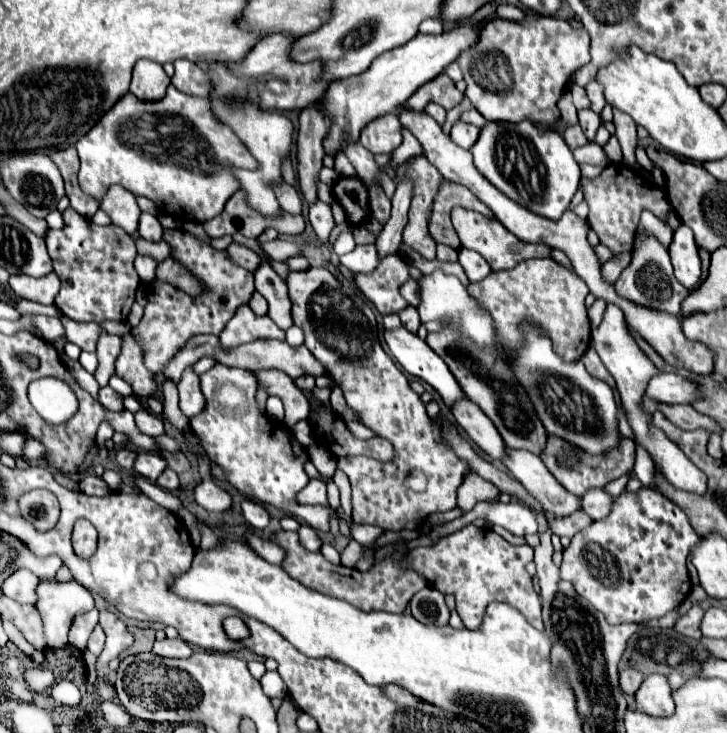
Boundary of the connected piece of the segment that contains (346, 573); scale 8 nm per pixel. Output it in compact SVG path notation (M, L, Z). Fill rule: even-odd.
M282 530L274 532L274 534L270 534L270 542L278 544L284 550L286 556L284 556L282 568L288 572L288 576L298 580L306 588L314 588L314 590L318 590L326 596L346 600L346 602L350 602L352 606L356 606L358 610L364 610L364 612L384 610L384 612L392 612L392 614L402 614L406 610L408 600L418 590L422 590L426 586L426 580L420 574L414 574L412 570L398 570L398 566L394 566L394 558L398 558L398 552L394 552L390 558L374 564L364 574L356 568L334 566L330 562L326 566L326 558L320 552L308 552L300 546L296 532L282 532ZM406 590L408 590L408 600L406 600Z

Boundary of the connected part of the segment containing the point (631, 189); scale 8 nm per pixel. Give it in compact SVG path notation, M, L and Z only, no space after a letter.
M611 164L607 166L596 178L582 178L580 180L580 188L584 192L584 200L588 202L590 206L590 214L588 214L588 224L590 228L598 234L600 242L604 246L608 246L612 250L612 254L620 254L620 252L630 252L630 246L632 246L632 240L634 240L634 234L636 234L636 228L640 224L640 212L644 208L652 210L656 216L662 216L670 210L668 206L668 200L666 200L666 194L662 188L652 188L652 184L646 180L644 174L636 174L632 168L628 166L620 166Z

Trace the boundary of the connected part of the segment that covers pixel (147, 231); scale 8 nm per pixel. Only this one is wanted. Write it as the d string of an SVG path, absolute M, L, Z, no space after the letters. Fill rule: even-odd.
M142 212L138 232L140 232L140 236L144 240L150 240L150 242L160 242L162 240L162 226L160 226L160 222L158 222L156 216L152 216L148 212Z

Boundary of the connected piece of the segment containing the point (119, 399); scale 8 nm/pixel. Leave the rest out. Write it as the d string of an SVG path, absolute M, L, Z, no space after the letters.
M110 386L100 388L100 404L104 408L108 408L112 412L120 412L120 410L124 410L124 404L122 402L124 402L124 396L118 394L118 392L114 392Z

